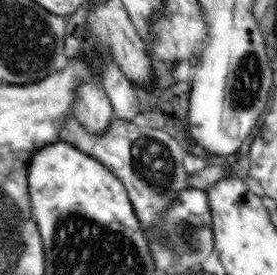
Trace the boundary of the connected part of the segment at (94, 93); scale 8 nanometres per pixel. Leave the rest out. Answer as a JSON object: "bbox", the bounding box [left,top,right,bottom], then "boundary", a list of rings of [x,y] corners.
{"bbox":[72,79,115,134],"boundary":[[[93,79],[83,80],[78,85],[72,113],[91,134],[102,134],[115,117],[106,91]]]}

